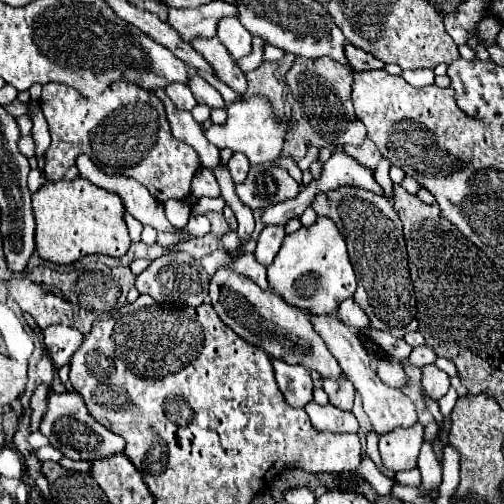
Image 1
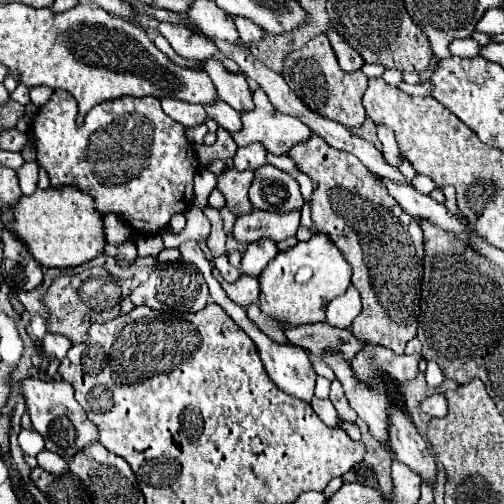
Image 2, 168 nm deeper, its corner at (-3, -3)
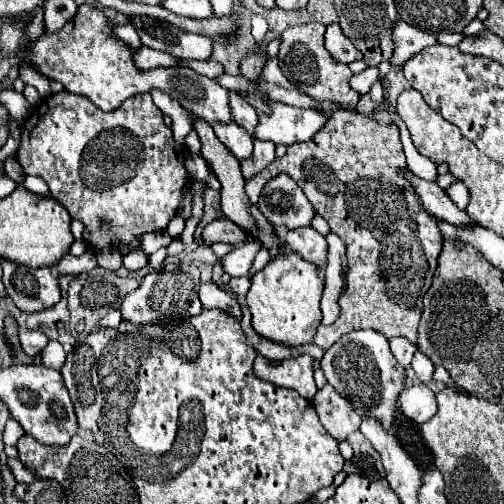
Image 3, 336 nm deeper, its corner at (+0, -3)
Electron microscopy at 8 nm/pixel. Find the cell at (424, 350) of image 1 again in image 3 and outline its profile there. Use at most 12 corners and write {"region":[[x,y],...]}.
{"region":[[346,333],[320,363],[360,415],[390,429],[406,371],[384,335]]}

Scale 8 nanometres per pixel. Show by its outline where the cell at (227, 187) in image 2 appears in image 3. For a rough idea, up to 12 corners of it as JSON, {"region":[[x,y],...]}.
{"region":[[338,109],[288,173],[348,247],[342,315],[416,343],[442,235],[394,123]]}

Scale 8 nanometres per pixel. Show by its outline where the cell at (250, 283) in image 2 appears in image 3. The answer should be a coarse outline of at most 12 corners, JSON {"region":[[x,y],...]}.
{"region":[[202,283],[200,301],[206,309],[226,309],[242,317],[240,305],[218,285]]}

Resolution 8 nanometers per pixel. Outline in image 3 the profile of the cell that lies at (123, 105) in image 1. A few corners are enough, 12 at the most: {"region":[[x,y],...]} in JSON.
{"region":[[68,91],[16,157],[98,251],[164,231],[188,149],[150,93]]}

